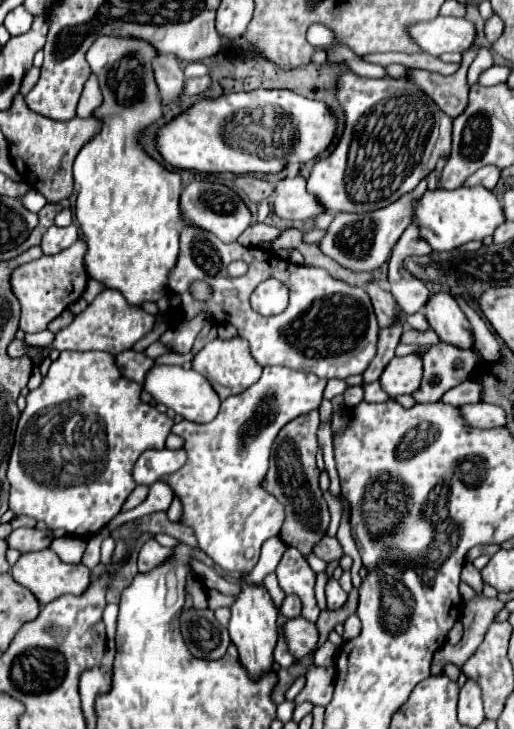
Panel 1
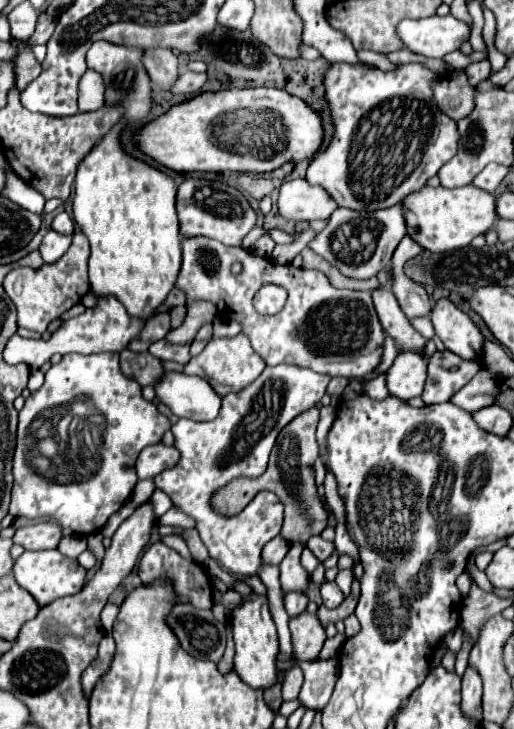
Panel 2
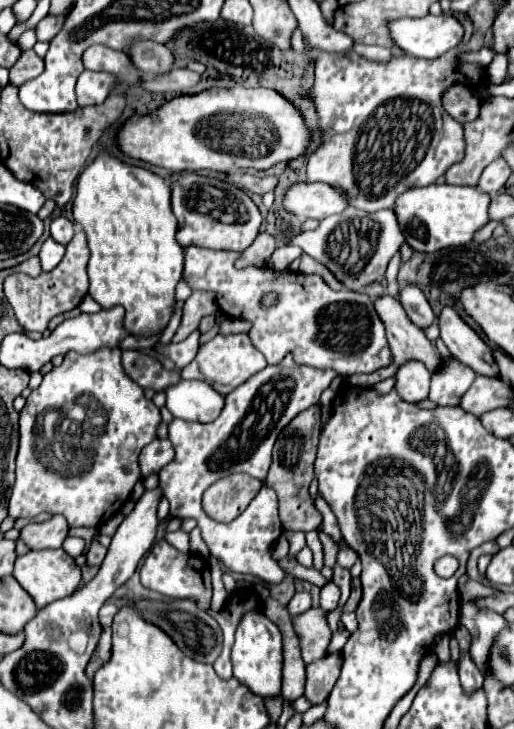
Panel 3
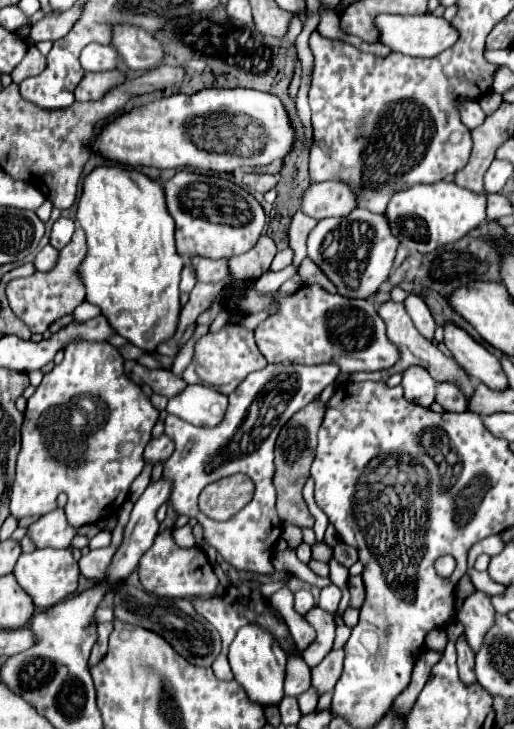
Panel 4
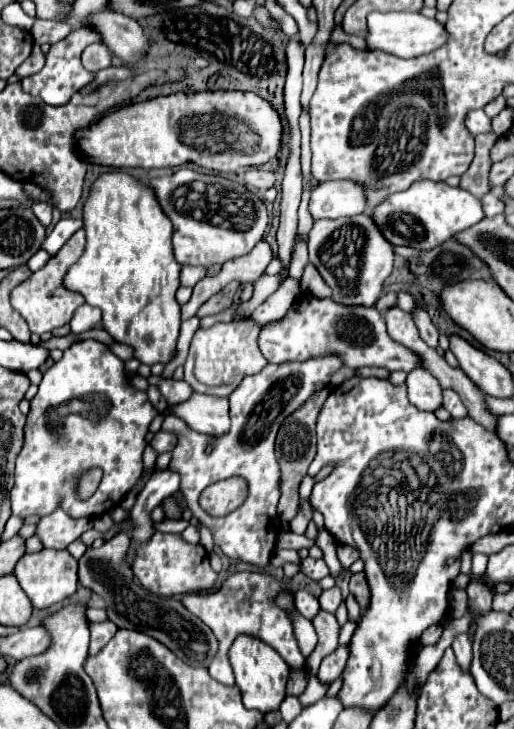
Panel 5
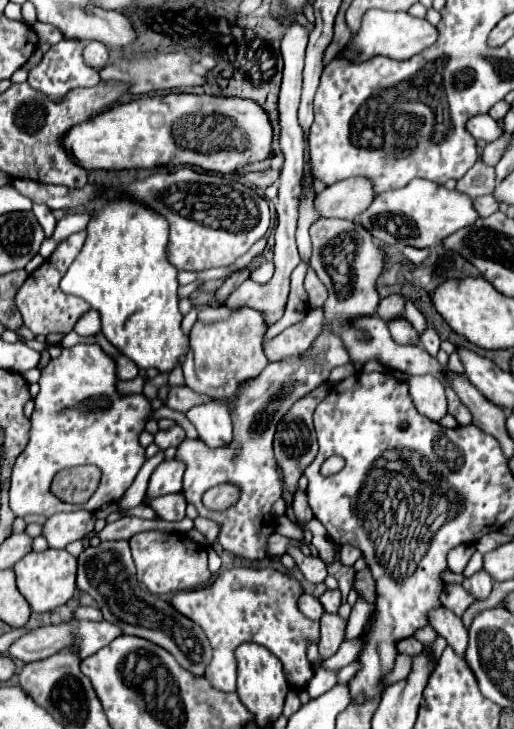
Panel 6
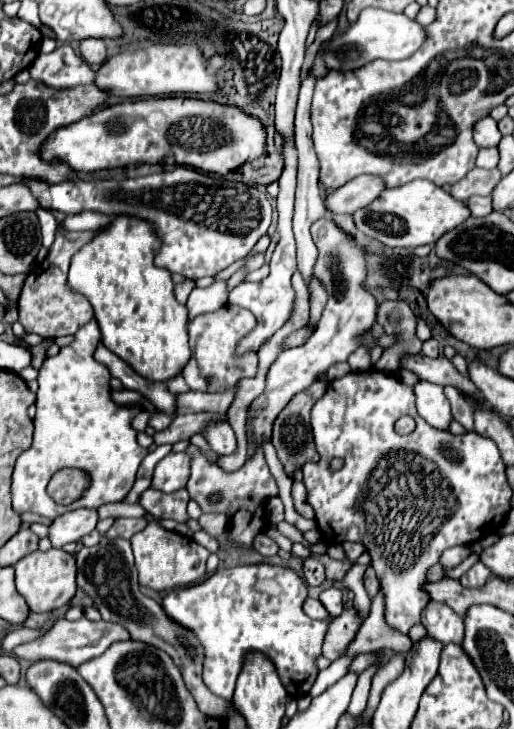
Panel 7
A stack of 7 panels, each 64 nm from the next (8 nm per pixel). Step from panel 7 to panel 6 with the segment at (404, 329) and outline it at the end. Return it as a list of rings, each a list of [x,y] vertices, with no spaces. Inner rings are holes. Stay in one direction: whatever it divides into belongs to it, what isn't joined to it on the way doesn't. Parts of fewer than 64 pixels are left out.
[[[388,296],[388,298],[384,298],[384,300],[380,302],[380,306],[378,306],[378,316],[384,318],[386,322],[390,322],[392,318],[404,316],[402,306],[404,306],[404,298],[402,298],[402,296]]]

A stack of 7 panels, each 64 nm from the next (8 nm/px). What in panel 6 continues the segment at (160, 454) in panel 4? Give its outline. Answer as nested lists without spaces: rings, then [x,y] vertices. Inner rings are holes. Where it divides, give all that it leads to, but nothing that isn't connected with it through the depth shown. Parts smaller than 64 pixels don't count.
[[[172,426],[168,430],[160,430],[158,434],[154,434],[154,444],[160,448],[160,450],[166,450],[170,446],[178,446],[182,440],[186,438],[186,432],[182,426]]]

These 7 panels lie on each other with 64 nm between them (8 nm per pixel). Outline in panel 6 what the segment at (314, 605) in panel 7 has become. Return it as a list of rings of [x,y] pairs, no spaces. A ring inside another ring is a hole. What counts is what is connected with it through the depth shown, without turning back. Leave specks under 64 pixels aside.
[[[302,594],[300,596],[300,610],[302,610],[302,614],[304,616],[308,616],[310,620],[320,620],[322,618],[322,614],[326,612],[324,610],[324,606],[320,604],[320,600],[318,598],[314,598],[314,596],[310,596],[310,594]]]

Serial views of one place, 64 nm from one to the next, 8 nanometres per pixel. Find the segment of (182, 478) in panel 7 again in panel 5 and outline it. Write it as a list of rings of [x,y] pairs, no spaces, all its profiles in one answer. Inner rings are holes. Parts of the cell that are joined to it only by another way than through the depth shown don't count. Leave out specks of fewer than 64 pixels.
[[[164,468],[164,470],[154,470],[150,480],[146,482],[146,486],[142,488],[142,492],[138,494],[138,502],[136,506],[132,508],[130,516],[136,524],[134,532],[132,532],[132,546],[130,546],[130,560],[134,558],[134,548],[136,548],[136,542],[144,542],[150,538],[150,534],[154,534],[154,528],[152,528],[152,520],[150,520],[150,512],[152,508],[156,508],[164,498],[176,494],[180,488],[180,476],[178,472],[170,470],[170,468]]]

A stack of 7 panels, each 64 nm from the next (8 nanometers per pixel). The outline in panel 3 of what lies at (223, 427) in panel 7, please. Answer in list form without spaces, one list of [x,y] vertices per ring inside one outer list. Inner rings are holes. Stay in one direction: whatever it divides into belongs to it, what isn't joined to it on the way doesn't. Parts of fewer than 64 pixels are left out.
[[[180,380],[166,390],[166,404],[174,418],[208,424],[220,416],[224,396],[208,386],[208,382]]]

